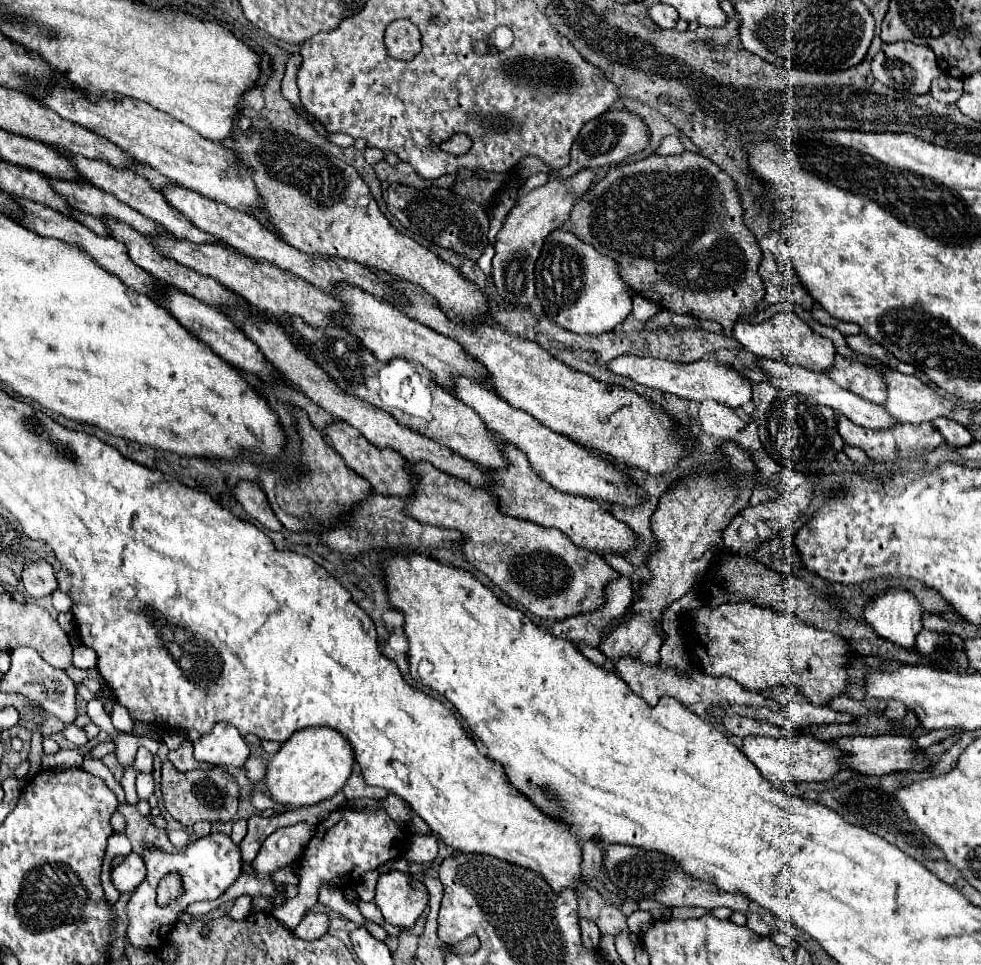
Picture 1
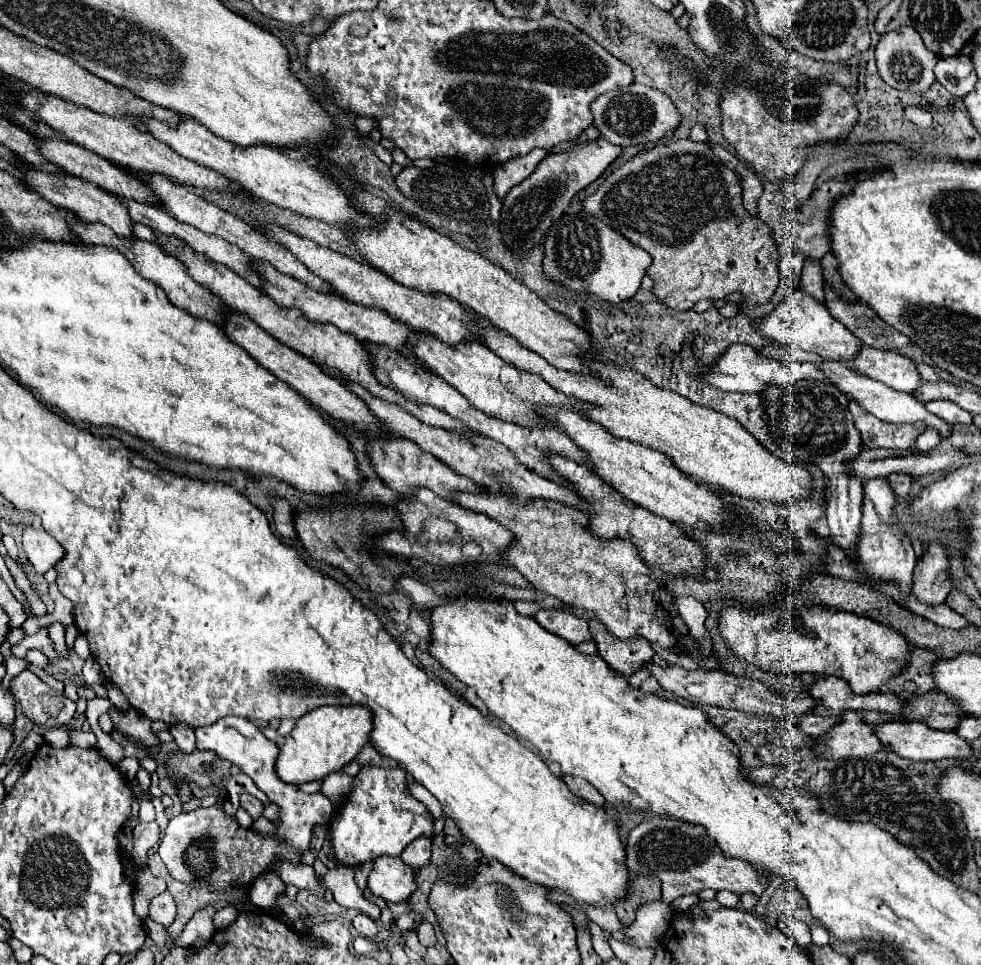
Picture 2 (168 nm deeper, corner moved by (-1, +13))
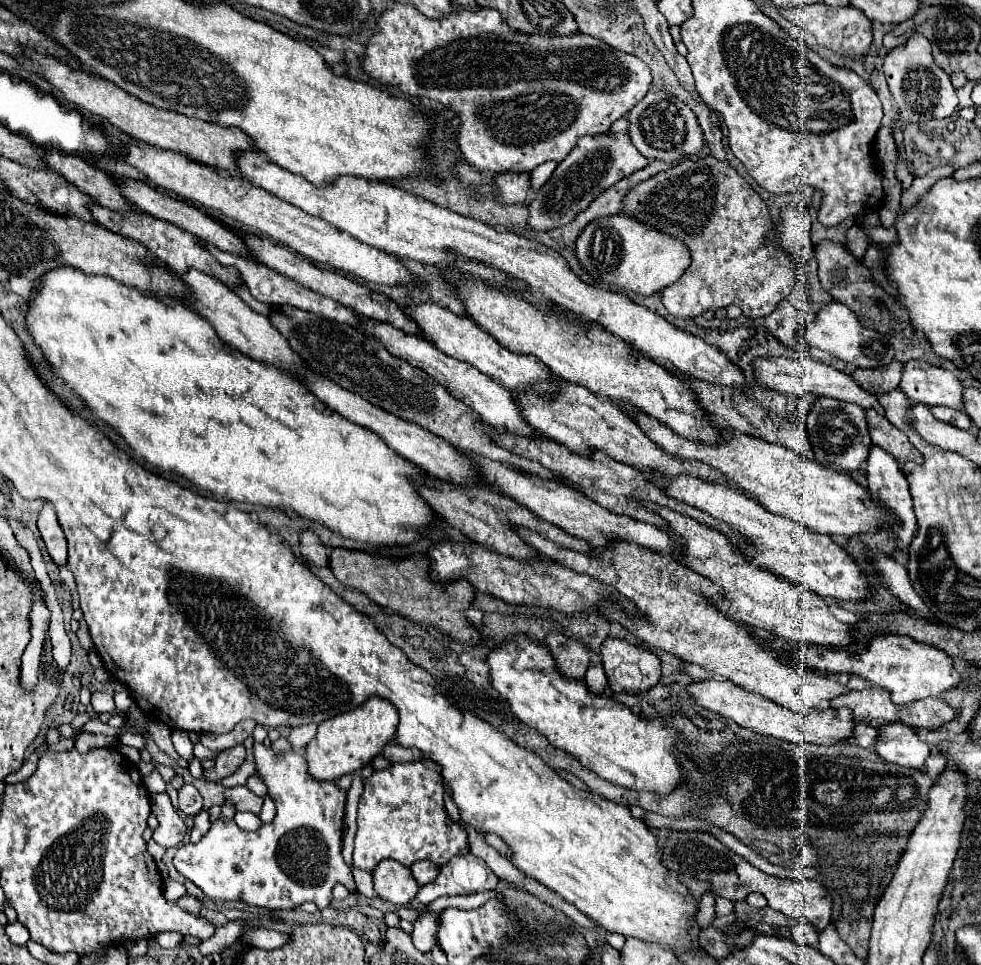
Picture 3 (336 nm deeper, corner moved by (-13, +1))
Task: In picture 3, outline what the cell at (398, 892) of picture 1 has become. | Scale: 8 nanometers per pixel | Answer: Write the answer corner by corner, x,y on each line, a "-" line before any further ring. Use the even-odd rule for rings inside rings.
384,859
382,863
378,863
372,875
374,889
380,895
380,899
390,901
398,907
408,905
418,893
418,883
414,881
410,869
402,867
394,859

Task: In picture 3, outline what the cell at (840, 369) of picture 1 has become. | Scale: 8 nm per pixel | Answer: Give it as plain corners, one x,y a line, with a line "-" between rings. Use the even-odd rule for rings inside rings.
926,361
904,363
900,385
914,403
926,403
928,407
944,405
952,409
962,407
962,385
958,377

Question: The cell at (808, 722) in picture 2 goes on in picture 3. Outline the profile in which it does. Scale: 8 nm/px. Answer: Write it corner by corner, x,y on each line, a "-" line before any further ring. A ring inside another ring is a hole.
860,723
860,725
854,725
854,737
852,737
852,741
858,743
860,747
864,747
864,749
872,749
874,741
876,741
876,735
878,735
878,727

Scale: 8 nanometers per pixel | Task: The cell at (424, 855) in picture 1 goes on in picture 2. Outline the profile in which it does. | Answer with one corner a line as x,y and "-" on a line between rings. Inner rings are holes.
418,837
404,849
404,853
400,857
406,865
410,865
416,871
416,869
428,865
430,851
432,851
432,841
428,837

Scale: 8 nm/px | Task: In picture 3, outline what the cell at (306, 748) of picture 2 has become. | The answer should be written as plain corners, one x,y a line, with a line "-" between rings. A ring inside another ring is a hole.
370,697
364,705
354,711
330,717
318,725
316,737
306,745
306,765
308,773
316,781
336,781
344,775
356,773
366,767
376,755
382,753
382,747
394,737
398,725
398,713
394,705
380,697

